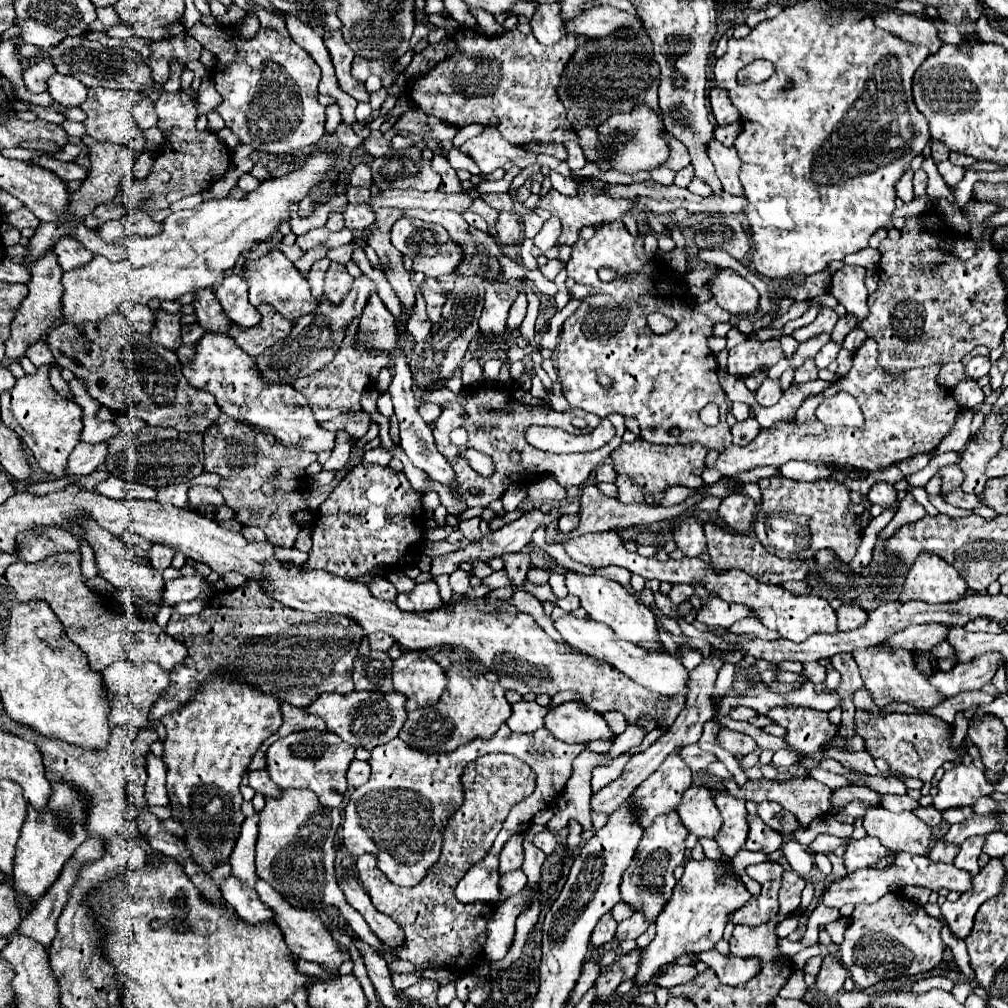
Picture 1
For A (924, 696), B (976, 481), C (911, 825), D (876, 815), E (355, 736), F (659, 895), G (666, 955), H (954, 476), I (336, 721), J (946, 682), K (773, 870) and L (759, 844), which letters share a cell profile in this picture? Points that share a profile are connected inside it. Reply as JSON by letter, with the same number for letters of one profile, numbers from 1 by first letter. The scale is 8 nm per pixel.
{"A":1,"B":2,"C":3,"D":3,"E":4,"F":5,"G":6,"H":7,"I":4,"J":8,"K":9,"L":10}

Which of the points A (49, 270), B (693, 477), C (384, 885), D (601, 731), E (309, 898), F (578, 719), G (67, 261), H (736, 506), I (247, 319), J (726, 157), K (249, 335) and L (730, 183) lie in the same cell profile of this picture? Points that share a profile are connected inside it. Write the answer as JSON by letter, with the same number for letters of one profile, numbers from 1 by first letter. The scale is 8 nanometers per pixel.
{"A":1,"B":2,"C":3,"D":4,"E":5,"F":4,"G":6,"H":7,"I":8,"J":9,"K":10,"L":9}

